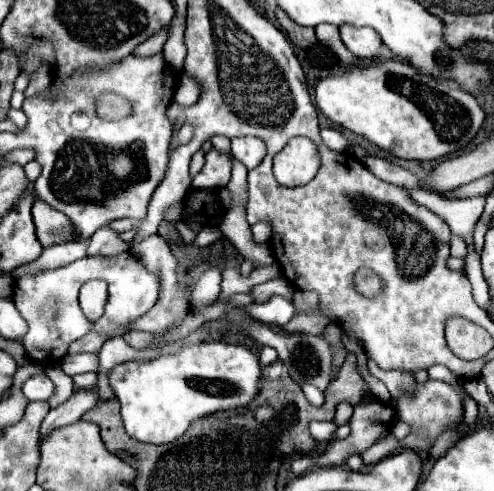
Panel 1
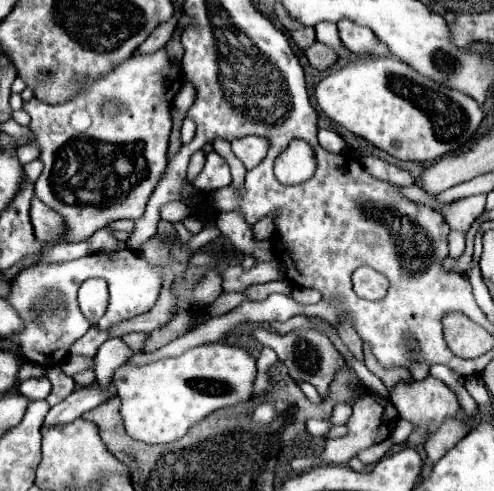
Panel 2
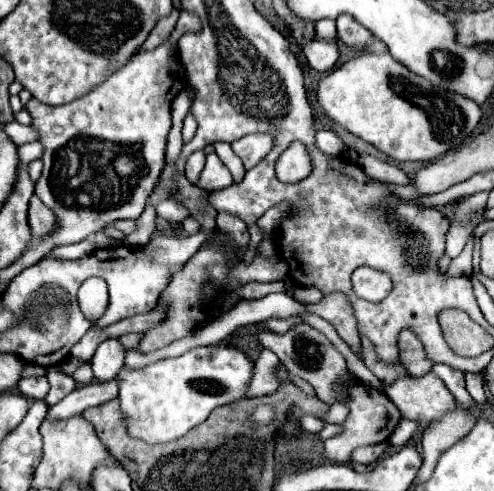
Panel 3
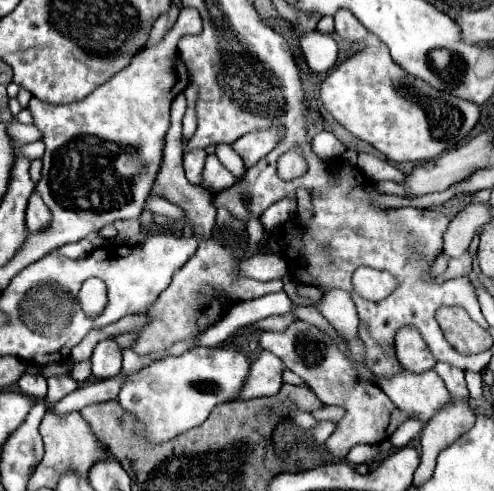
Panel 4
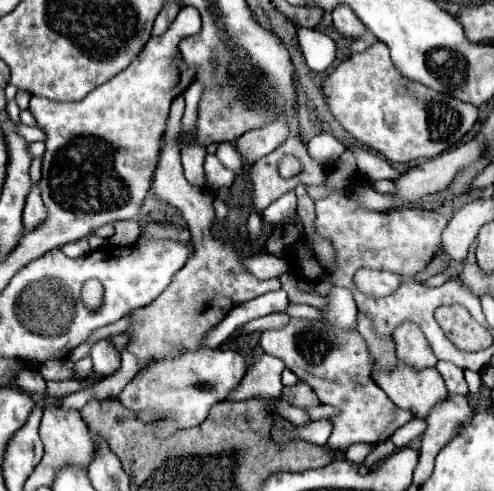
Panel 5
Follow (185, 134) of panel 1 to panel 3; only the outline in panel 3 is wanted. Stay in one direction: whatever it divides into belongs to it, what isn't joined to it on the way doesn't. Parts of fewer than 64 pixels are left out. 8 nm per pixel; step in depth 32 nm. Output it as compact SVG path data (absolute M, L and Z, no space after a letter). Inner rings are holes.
M188 112L184 118L183 123L182 140L184 143L188 143L195 135L195 132L197 130L197 123L190 112Z

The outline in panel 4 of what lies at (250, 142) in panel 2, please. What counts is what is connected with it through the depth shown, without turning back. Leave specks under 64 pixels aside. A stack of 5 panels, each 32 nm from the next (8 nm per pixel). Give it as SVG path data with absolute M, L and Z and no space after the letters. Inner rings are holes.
M266 128L266 130L256 130L250 134L244 134L238 138L232 146L234 150L242 156L244 164L256 164L260 158L264 158L268 152L276 148L276 144L284 138L284 128Z

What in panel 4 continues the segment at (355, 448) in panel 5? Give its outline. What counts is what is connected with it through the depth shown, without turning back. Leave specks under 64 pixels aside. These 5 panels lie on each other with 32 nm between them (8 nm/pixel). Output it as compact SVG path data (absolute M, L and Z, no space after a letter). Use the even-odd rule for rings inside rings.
M358 444L358 446L354 446L350 452L348 452L348 456L346 456L346 460L350 462L350 464L364 464L366 460L370 460L370 458L374 458L378 454L378 446L368 446L368 444Z

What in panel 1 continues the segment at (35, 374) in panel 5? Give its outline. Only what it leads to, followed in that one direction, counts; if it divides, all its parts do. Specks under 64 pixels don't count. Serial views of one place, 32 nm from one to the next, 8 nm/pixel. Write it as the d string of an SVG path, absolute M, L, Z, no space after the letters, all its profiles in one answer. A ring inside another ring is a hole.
M38 374L38 376L32 376L24 382L22 392L30 402L32 400L48 400L54 392L54 384L50 382L50 378L46 374Z

